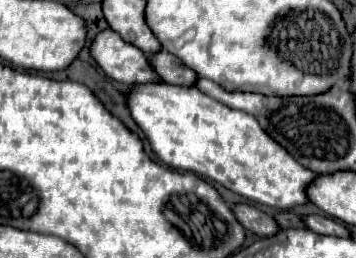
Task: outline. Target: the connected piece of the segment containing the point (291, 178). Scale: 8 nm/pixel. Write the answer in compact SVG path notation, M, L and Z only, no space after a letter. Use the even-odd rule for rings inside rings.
M165 82L139 84L127 100L133 120L149 138L157 158L167 166L201 174L251 202L279 210L309 204L307 186L319 174L307 170L283 150L283 146L277 146L247 112L233 110L197 88L171 86Z

